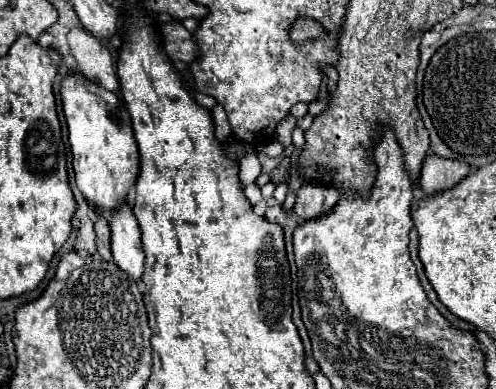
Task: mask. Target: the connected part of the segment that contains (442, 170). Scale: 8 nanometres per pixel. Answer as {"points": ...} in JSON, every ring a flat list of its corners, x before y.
{"points":[[430,153,422,165,420,187,426,195,436,195,440,191,448,191,456,187,468,173,470,173,470,167,466,163,442,159]]}

